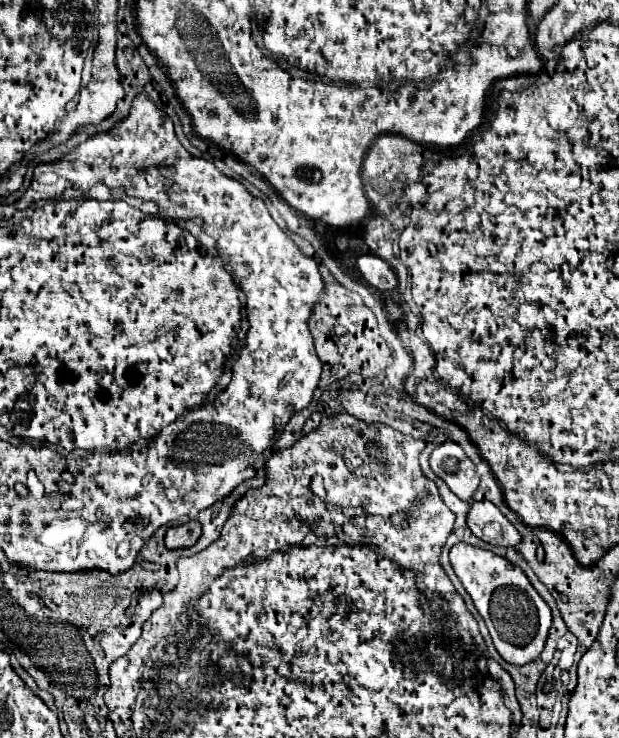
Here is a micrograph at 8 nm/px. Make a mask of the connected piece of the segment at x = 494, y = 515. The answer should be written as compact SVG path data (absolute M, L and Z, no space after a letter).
M488 500L472 502L466 524L474 536L492 546L516 546L520 542L518 530L506 520L506 516Z

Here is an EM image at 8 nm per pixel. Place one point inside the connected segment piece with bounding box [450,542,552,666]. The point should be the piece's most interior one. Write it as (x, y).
(518, 619)

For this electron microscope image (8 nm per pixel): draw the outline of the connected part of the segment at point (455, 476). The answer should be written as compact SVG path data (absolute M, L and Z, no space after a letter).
M454 442L440 444L430 456L432 472L442 478L448 488L462 500L470 500L478 488L480 476L474 462L464 454L464 450Z

